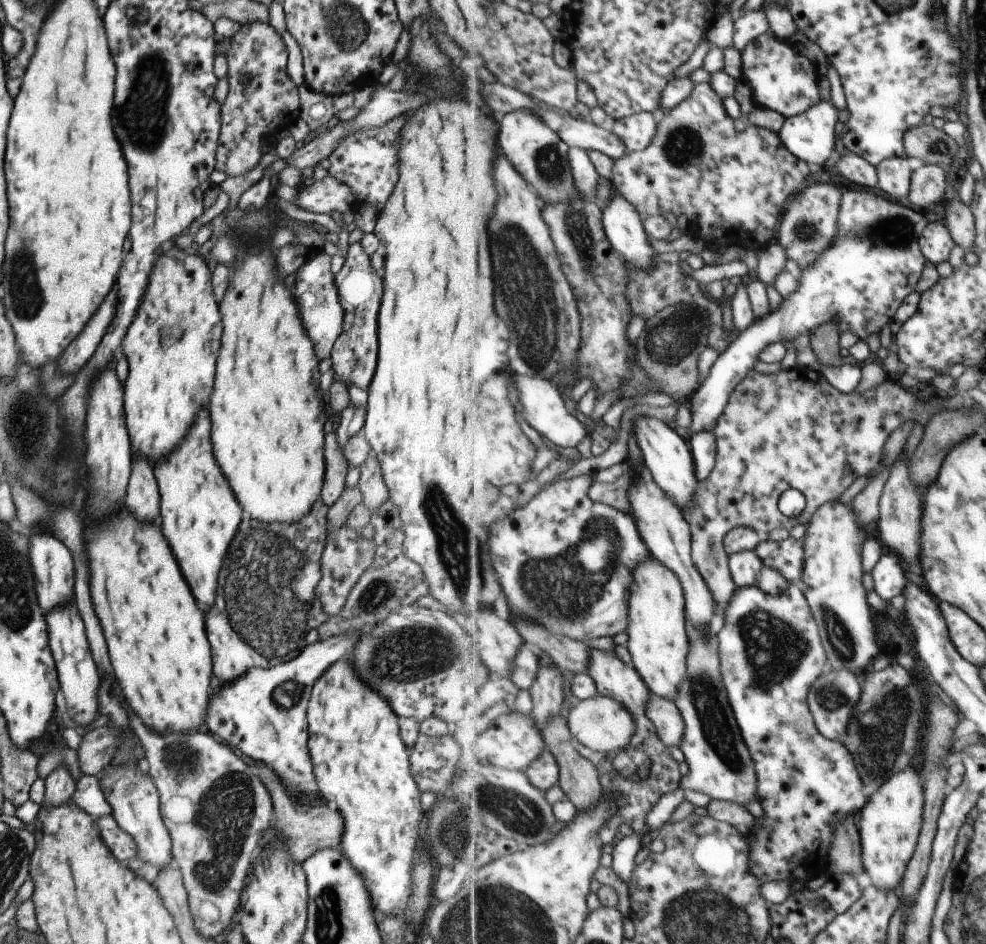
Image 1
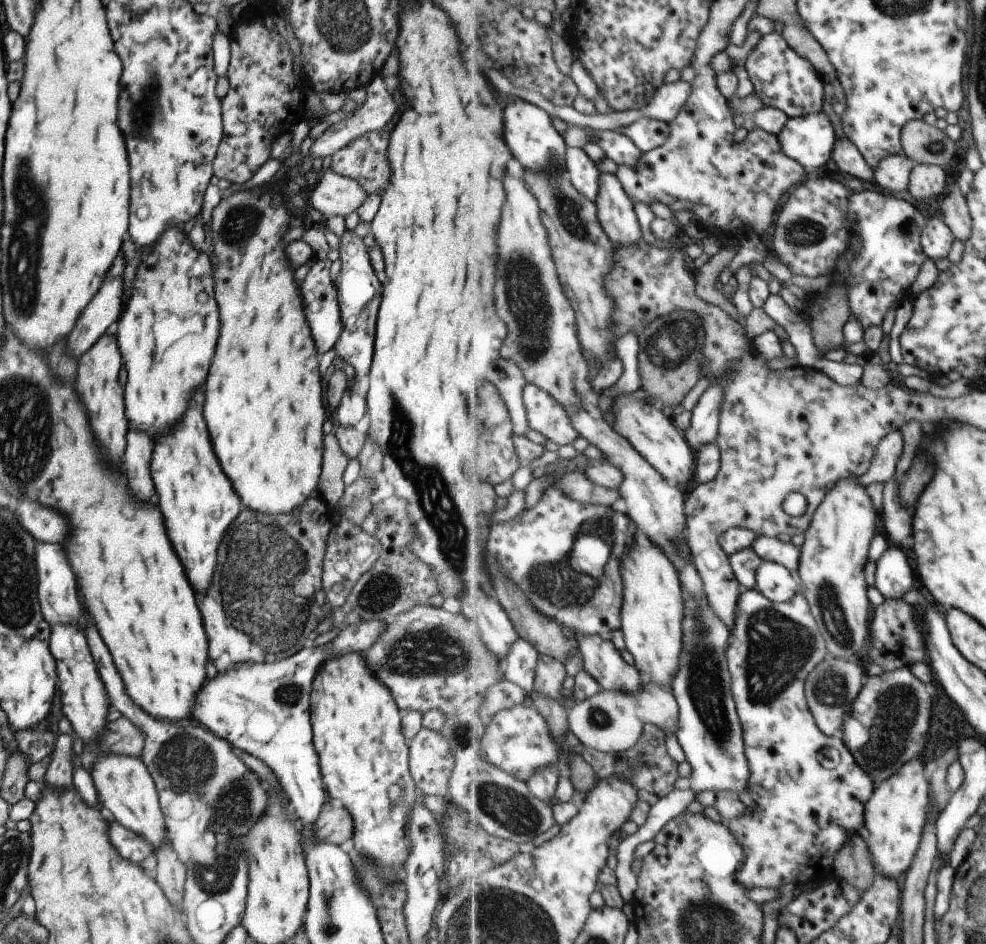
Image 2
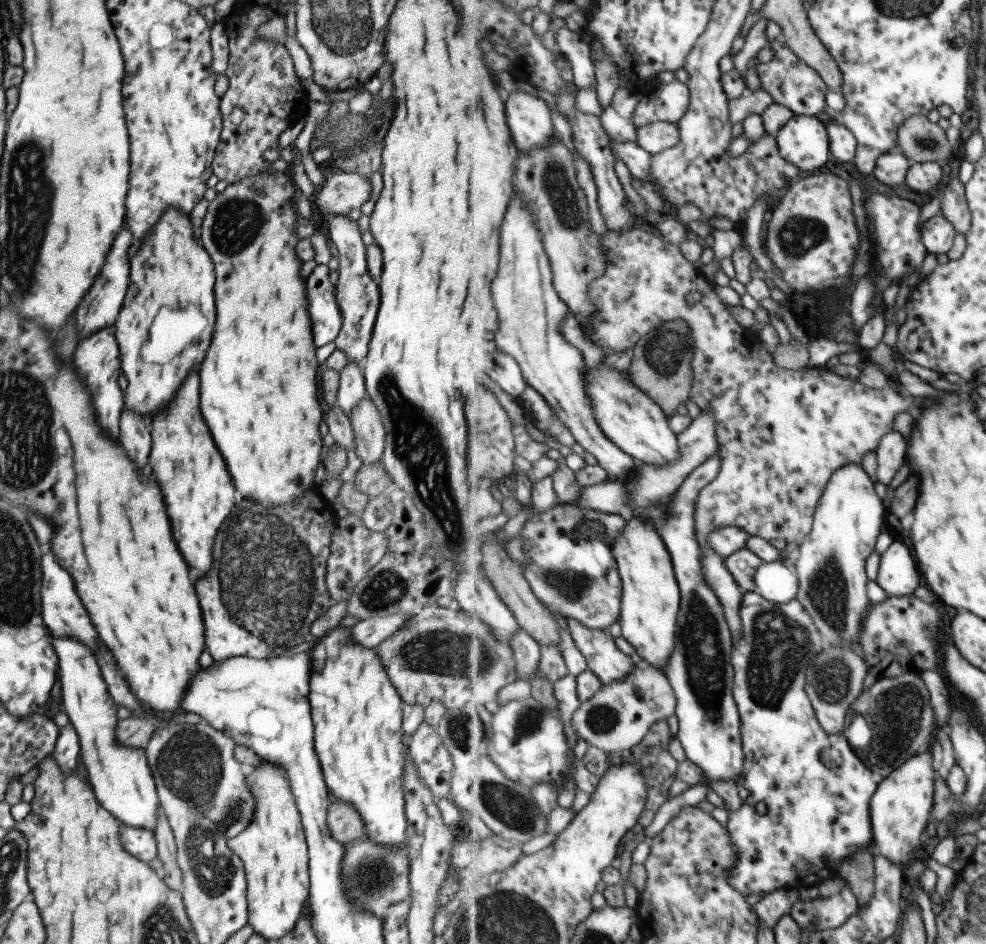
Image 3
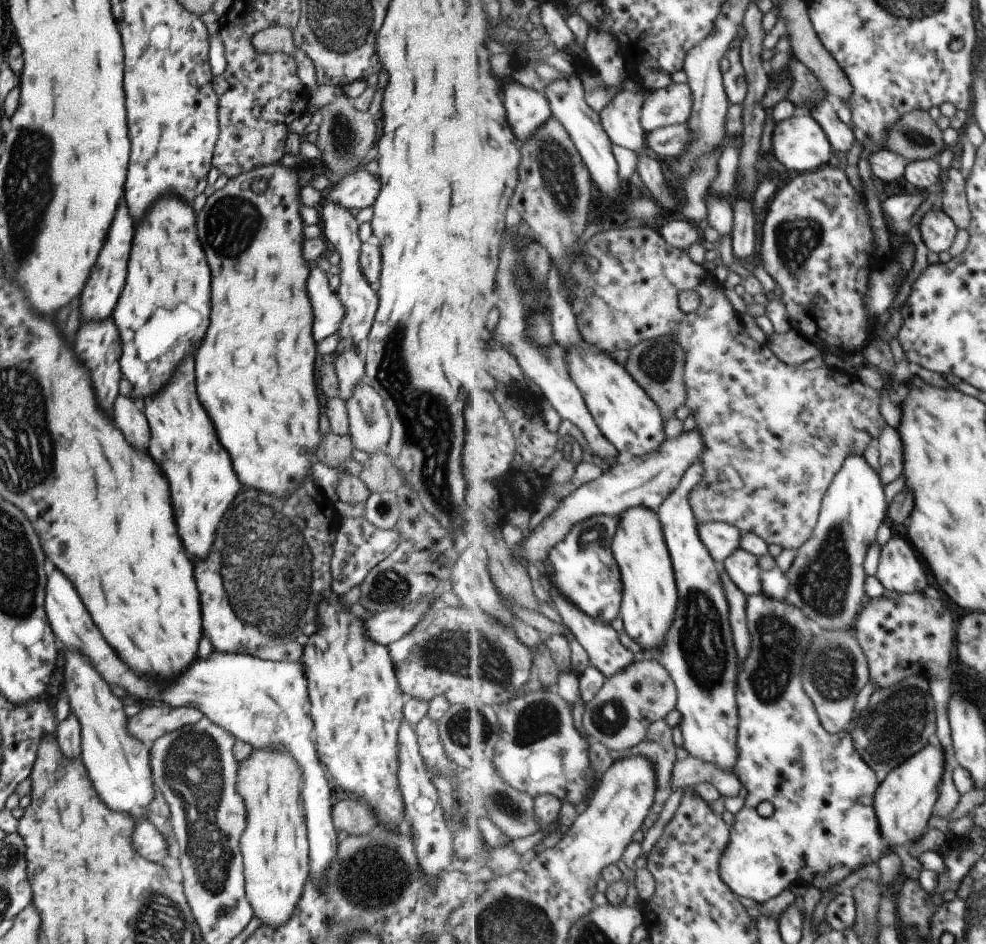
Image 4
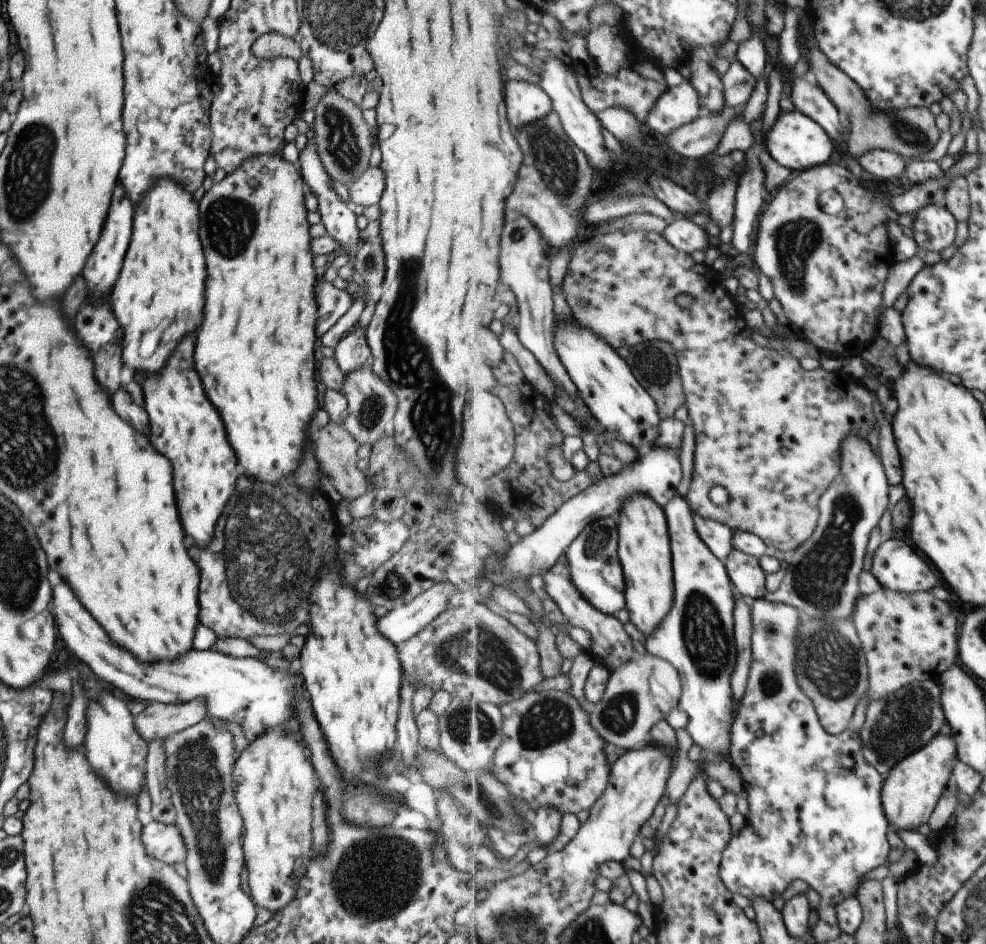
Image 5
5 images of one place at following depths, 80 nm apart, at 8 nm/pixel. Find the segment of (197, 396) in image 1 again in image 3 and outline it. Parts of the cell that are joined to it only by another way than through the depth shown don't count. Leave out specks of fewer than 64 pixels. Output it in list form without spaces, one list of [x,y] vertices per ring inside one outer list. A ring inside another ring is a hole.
[[[169,207],[160,214],[155,226],[145,234],[137,252],[129,260],[129,286],[115,318],[115,340],[119,346],[121,372],[127,378],[125,406],[137,414],[153,414],[161,410],[179,388],[181,380],[205,356],[213,328],[213,268],[202,246],[193,237],[189,215]],[[161,306],[195,306],[207,318],[205,328],[197,338],[189,340],[177,356],[163,364],[147,364],[139,358],[139,346],[145,332]]]

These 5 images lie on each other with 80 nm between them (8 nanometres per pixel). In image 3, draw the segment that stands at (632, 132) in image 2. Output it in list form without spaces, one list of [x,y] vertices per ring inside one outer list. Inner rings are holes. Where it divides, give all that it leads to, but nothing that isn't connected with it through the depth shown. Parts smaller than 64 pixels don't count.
[[[656,121],[638,128],[638,143],[653,156],[677,146],[680,142],[678,123]]]

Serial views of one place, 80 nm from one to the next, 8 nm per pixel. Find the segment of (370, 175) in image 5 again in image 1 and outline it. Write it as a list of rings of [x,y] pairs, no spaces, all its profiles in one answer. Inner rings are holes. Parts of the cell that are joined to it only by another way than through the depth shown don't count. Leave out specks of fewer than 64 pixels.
[[[329,175],[319,181],[309,181],[298,198],[295,205],[309,212],[331,214],[331,212],[353,212],[353,193],[341,181]]]

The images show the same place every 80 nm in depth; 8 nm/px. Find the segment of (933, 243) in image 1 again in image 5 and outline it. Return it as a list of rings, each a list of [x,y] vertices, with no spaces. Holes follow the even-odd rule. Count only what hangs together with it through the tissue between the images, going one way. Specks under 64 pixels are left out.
[[[942,201],[919,209],[910,227],[918,250],[927,253],[947,248],[957,238],[957,222],[955,215]]]

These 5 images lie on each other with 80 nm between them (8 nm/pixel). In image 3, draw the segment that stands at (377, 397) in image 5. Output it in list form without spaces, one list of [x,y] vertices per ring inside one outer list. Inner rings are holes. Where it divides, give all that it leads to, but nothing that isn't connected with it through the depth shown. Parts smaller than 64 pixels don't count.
[[[365,394],[348,414],[354,432],[354,451],[363,465],[379,463],[384,445],[385,431],[381,419],[369,396]]]

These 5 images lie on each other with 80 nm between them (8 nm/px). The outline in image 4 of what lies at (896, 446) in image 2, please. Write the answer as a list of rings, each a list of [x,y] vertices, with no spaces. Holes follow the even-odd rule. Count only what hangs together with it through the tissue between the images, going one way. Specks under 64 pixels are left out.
[[[887,424],[876,446],[879,450],[880,474],[886,487],[903,474],[903,440],[899,432]]]

